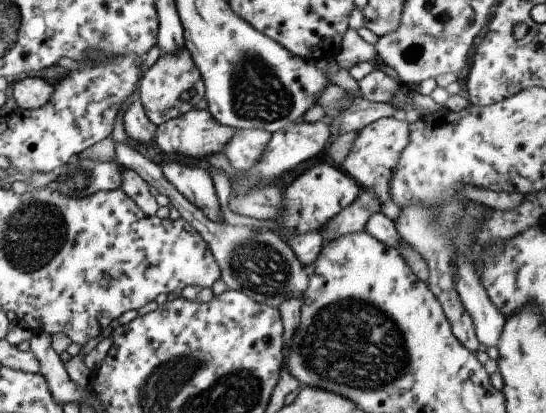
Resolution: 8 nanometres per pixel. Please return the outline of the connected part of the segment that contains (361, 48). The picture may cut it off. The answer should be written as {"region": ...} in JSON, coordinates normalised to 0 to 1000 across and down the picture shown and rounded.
{"region":[[[641,63],[634,68],[634,77],[626,85],[623,102],[623,121],[614,138],[614,165],[641,165],[645,155],[656,150],[687,150],[694,153],[689,123],[679,107],[668,104],[654,75],[645,73]]]}

